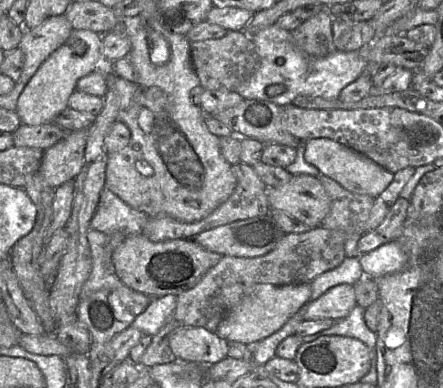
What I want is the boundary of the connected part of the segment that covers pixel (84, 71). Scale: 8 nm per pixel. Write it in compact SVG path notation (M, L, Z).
M73 30L67 41L54 51L40 66L21 92L16 105L22 125L35 126L53 123L60 112L68 107L70 96L77 90L78 81L86 75L96 71L102 65L101 55L102 34L91 30Z

